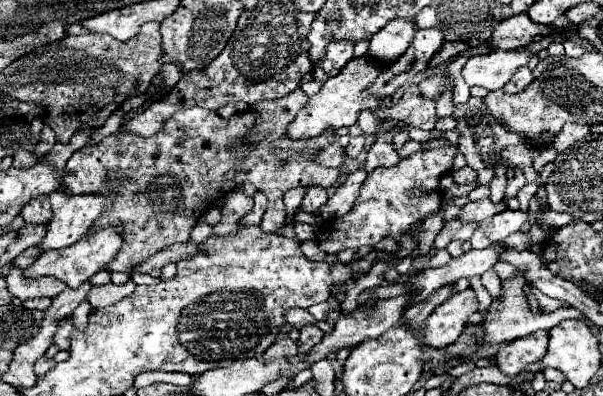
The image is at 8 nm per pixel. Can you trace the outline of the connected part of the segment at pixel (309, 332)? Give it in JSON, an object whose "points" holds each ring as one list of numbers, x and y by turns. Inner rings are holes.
{"points":[[304,325,300,329,300,339,298,339,298,347,300,353,308,353,316,343,320,343,324,337,324,331,318,325]]}

